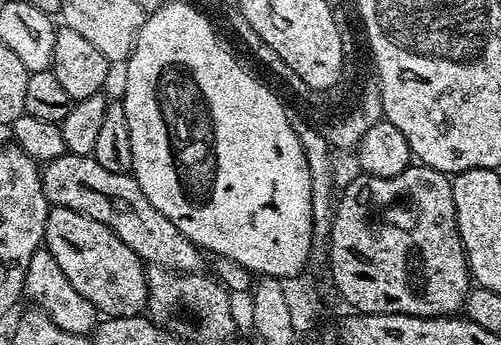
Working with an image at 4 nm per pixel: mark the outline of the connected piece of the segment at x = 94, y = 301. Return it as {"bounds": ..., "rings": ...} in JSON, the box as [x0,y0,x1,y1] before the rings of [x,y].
{"bounds":[44,207,149,317],"rings":[[[53,207],[45,226],[44,250],[59,261],[59,269],[67,273],[67,281],[75,285],[75,293],[83,293],[87,301],[105,317],[140,315],[149,301],[146,264],[107,225],[75,213],[71,209]]]}

